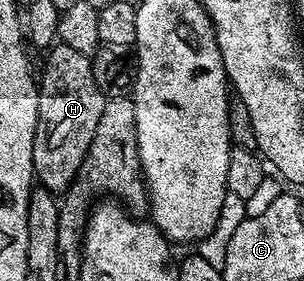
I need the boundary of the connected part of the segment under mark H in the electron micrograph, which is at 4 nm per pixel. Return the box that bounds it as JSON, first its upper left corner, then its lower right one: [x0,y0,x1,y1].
[34,42,106,194]

